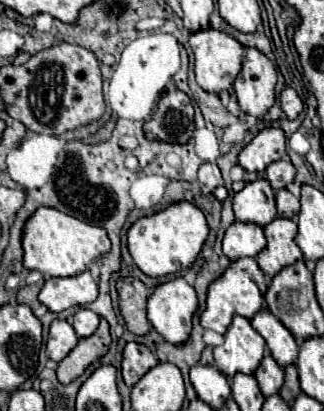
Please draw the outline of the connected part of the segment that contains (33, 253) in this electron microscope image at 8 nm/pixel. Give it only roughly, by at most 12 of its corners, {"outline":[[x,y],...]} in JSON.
{"outline":[[41,206],[23,228],[23,264],[75,276],[103,256],[105,228]]}

